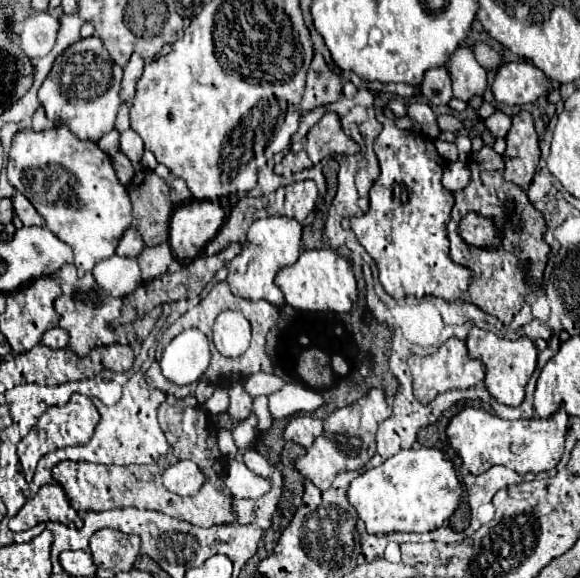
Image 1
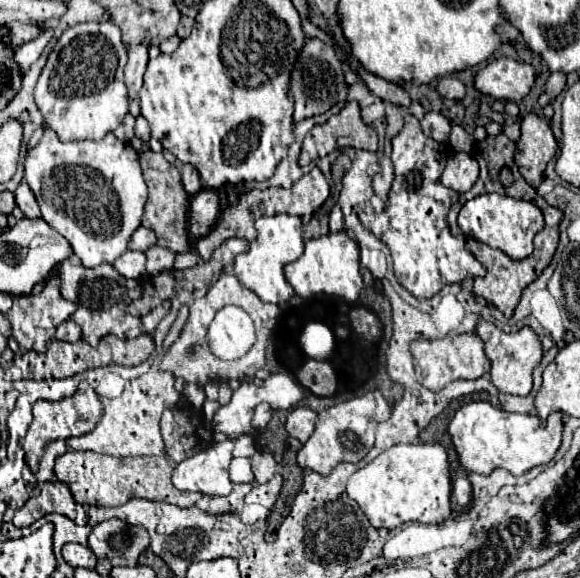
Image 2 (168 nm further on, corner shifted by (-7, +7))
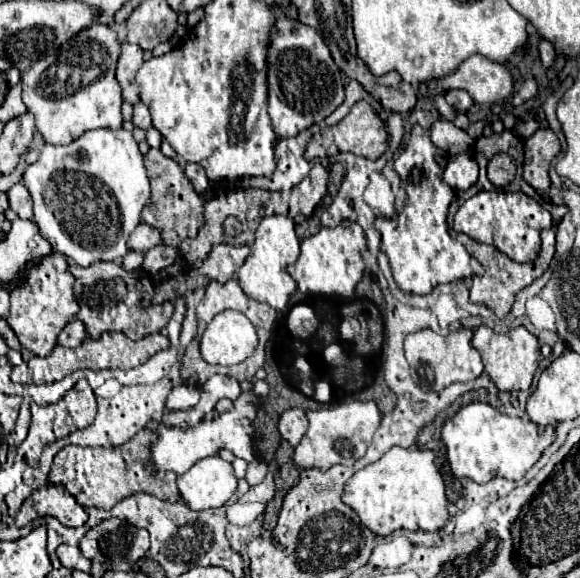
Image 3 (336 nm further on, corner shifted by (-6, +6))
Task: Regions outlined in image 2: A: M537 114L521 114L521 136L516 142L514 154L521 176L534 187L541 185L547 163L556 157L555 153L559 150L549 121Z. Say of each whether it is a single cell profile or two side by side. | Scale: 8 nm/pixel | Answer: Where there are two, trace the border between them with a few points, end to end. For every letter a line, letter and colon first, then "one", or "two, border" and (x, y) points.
A: one

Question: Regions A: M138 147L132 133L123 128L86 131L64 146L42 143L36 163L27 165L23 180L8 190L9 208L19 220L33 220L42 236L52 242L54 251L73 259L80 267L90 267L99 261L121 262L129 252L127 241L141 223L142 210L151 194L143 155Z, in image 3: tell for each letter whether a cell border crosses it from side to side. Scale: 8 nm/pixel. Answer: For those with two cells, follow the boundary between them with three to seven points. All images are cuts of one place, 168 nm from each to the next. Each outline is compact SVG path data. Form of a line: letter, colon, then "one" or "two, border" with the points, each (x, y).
A: two, border (23, 181), (23, 185), (29, 192), (32, 200), (33, 219)

